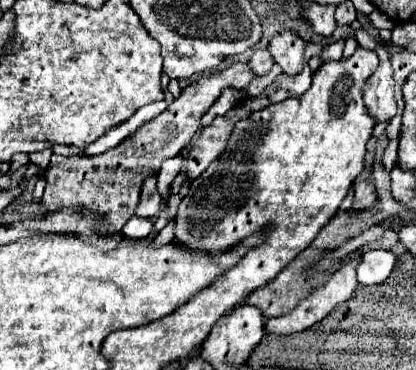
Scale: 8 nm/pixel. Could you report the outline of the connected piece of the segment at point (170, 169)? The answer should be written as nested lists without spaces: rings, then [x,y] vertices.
[[[181,156],[163,160],[163,166],[161,166],[159,174],[157,174],[159,194],[161,194],[163,198],[167,198],[167,194],[169,194],[169,186],[171,186],[171,182],[173,182],[173,178],[181,172],[181,164],[183,164],[183,158],[181,158]]]

